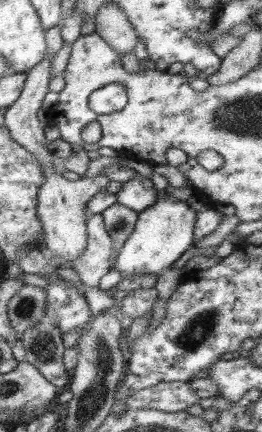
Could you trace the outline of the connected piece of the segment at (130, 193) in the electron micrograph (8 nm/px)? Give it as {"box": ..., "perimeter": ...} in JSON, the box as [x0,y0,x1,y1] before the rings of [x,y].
{"box":[116,174,158,213],"perimeter":[[[140,174],[124,181],[121,185],[121,191],[116,194],[117,204],[125,205],[128,209],[138,213],[148,209],[158,201],[157,190],[152,183],[152,179]]]}

